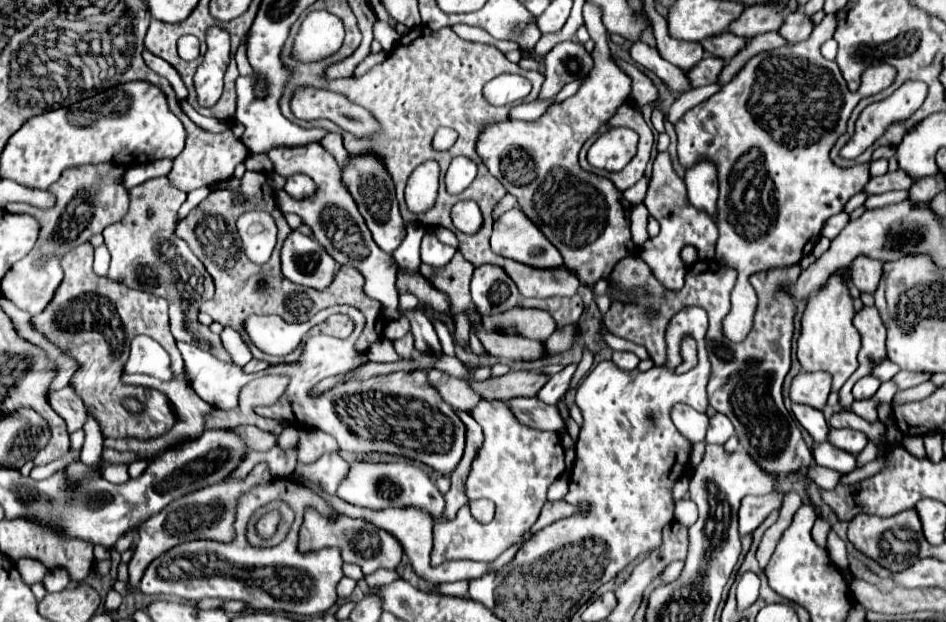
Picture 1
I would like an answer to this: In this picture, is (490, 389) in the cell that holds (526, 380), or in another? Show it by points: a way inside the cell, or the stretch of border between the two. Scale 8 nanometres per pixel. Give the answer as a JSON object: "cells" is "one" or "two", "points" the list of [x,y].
{"cells":"one","points":[[508,382]]}

